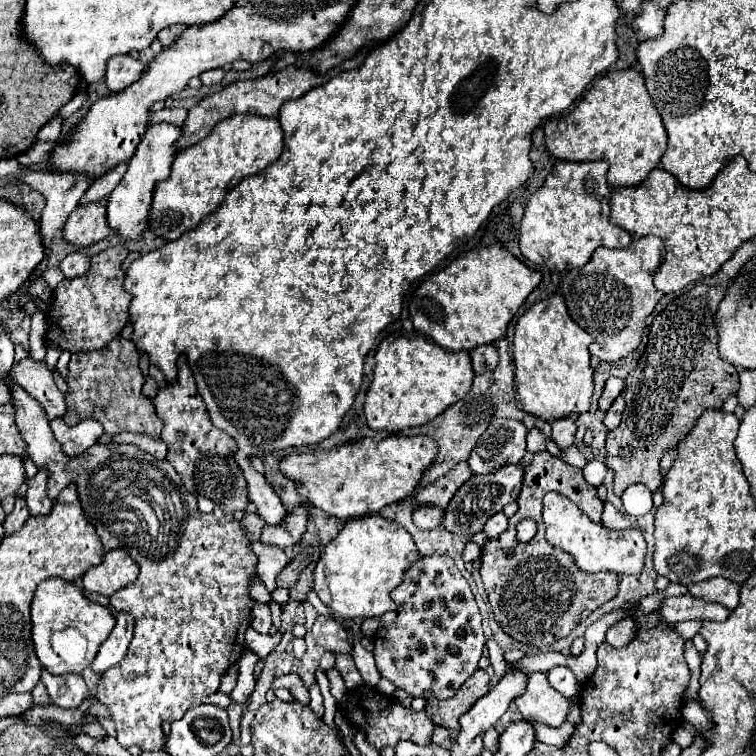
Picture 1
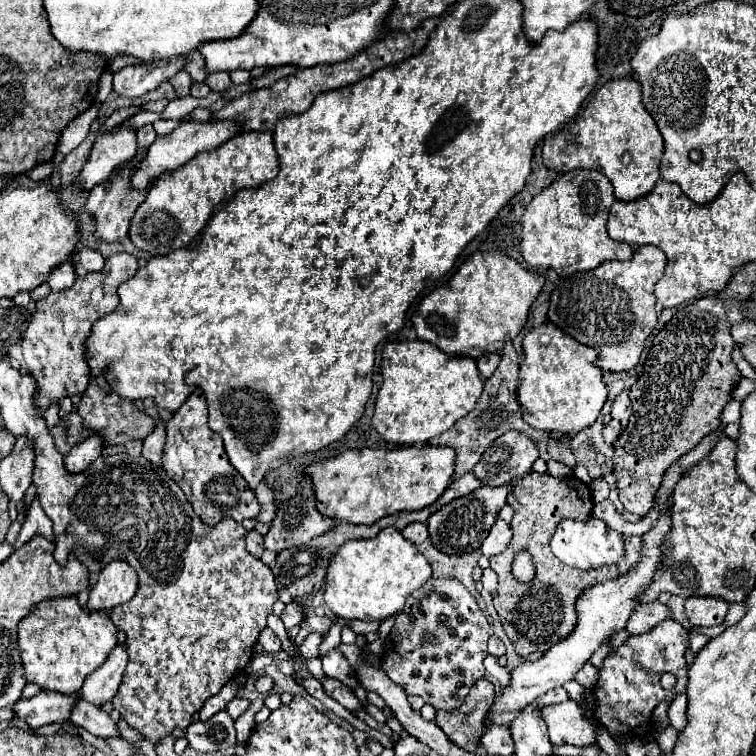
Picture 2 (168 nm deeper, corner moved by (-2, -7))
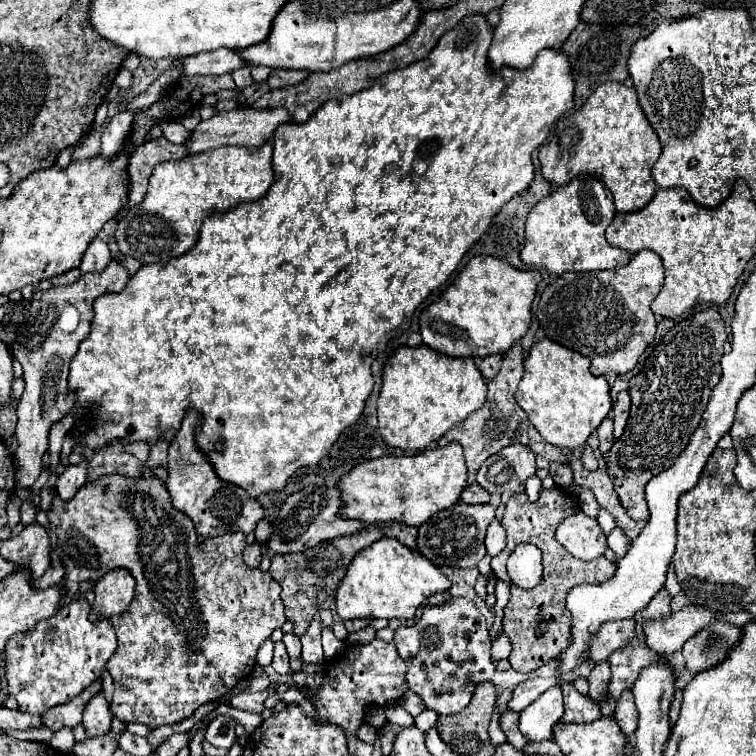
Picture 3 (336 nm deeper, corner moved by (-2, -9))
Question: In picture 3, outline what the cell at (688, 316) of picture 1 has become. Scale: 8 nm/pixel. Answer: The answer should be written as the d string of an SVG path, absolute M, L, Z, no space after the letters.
M715 307L699 311L673 325L645 359L643 369L631 377L631 415L625 433L615 441L611 457L607 459L607 471L615 485L615 493L631 519L647 519L649 509L643 487L659 471L671 467L695 433L711 389L721 379L719 359L723 355L725 339L725 321L719 311Z

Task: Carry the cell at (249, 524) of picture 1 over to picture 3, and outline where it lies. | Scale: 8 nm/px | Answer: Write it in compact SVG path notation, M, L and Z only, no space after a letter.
M255 541L255 543L249 543L249 545L245 547L243 559L245 559L245 563L247 563L249 567L259 567L259 563L261 563L261 549L259 549L259 543L257 543L257 541Z

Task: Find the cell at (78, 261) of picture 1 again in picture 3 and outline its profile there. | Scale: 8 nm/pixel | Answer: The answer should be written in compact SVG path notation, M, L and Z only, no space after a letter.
M95 237L91 241L91 245L87 247L83 259L81 259L81 273L89 273L89 271L103 271L111 261L111 253L109 253L109 247L105 243L105 237Z

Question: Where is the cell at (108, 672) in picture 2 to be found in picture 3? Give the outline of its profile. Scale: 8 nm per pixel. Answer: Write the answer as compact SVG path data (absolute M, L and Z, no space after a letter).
M103 691L97 693L87 705L85 705L85 713L83 713L83 725L87 729L87 737L97 737L97 735L105 735L111 727L111 709L109 709L109 701L105 699Z

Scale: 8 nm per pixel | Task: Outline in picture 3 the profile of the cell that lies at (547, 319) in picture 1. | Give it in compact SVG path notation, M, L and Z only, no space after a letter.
M547 337L531 347L515 399L545 441L559 447L579 447L611 411L613 401L607 381L595 377L589 367L591 359Z

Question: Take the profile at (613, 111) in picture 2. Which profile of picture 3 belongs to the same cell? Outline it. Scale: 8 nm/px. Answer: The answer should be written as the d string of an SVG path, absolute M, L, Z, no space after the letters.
M615 81L601 83L577 113L559 119L557 125L553 127L549 141L545 145L541 145L541 149L539 149L541 171L547 181L551 181L555 185L565 185L579 173L597 175L607 185L607 189L613 193L617 211L625 211L625 213L637 211L653 199L657 185L651 177L651 169L653 169L655 161L659 159L659 155L661 155L661 143L659 143L653 127L649 125L643 109L639 107L635 89L631 85L623 85L623 83L615 83Z

